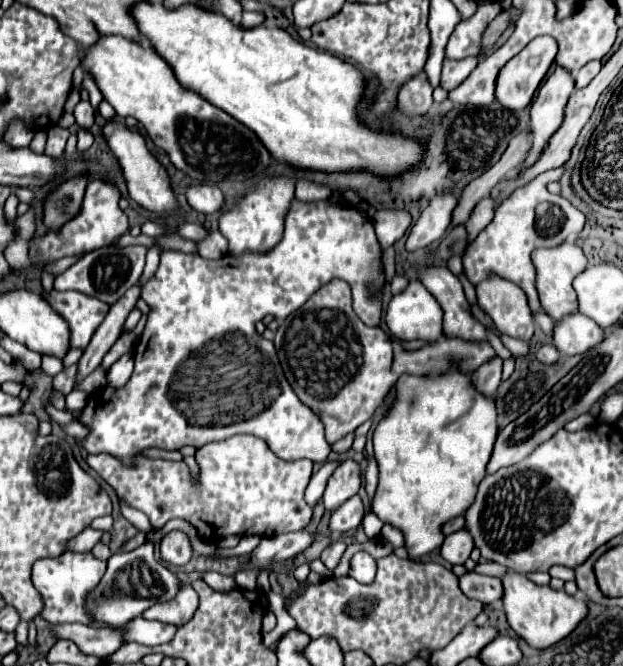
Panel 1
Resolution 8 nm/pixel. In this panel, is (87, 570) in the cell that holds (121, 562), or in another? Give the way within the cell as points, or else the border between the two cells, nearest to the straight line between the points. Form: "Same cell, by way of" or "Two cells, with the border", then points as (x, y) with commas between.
Two cells, with the border (108, 561), (105, 576), (99, 583), (98, 588), (90, 594), (86, 608), (90, 610), (90, 614), (97, 621), (110, 625), (110, 628)

